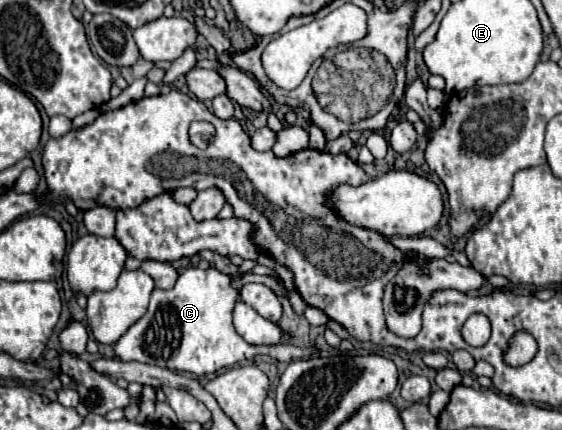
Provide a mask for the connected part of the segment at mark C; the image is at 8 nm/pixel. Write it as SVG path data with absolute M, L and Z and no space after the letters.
M208 267L186 269L176 285L168 291L154 289L150 307L142 319L138 319L126 335L114 345L116 355L122 361L140 361L148 365L166 367L172 371L186 371L194 375L208 375L218 369L230 367L238 361L252 359L256 355L270 355L278 361L294 361L310 357L314 348L300 349L296 345L250 345L246 343L232 325L232 309L238 301L238 289L232 287L232 277Z

